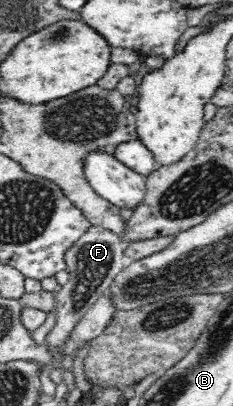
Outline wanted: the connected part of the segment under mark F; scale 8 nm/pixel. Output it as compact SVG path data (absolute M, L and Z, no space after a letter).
M90 226L85 235L73 247L68 248L64 255L68 282L60 286L55 295L56 325L46 336L45 343L51 343L54 353L64 343L67 333L87 314L98 299L110 289L114 277L122 272L127 260L121 238L102 227Z

